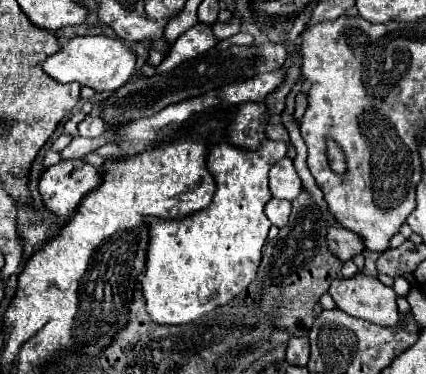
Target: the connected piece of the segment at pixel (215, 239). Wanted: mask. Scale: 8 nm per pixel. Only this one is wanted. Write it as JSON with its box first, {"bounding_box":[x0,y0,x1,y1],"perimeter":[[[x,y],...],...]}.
{"bounding_box":[140,138,286,324],"perimeter":[[[264,138],[258,150],[238,150],[238,146],[210,140],[206,166],[216,182],[212,204],[180,220],[144,218],[150,246],[140,284],[146,310],[154,322],[184,324],[198,320],[230,302],[254,280],[262,246],[272,226],[264,216],[264,206],[272,198],[268,190],[268,170],[286,156],[286,150],[286,142],[268,138]]]}

